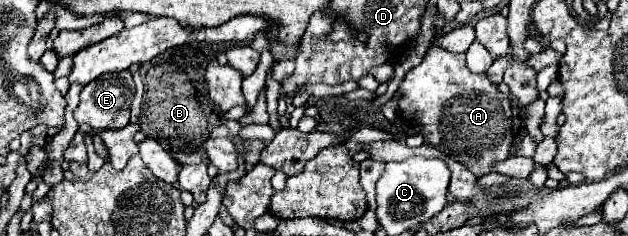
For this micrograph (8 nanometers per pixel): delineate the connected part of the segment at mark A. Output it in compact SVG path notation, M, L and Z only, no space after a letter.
M432 46L424 60L404 76L400 92L400 114L414 124L422 124L422 136L430 146L466 164L476 176L488 174L490 164L510 156L514 140L510 100L496 90L486 74L468 70L466 54Z

